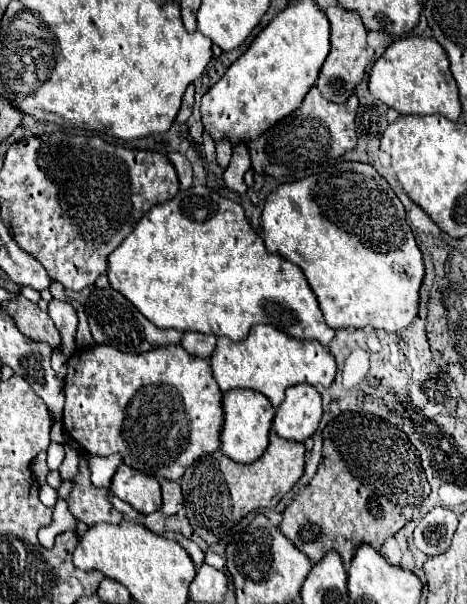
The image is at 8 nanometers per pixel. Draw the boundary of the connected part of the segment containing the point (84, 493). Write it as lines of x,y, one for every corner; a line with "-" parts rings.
81,453
79,463
79,475
73,479
73,493
67,499
71,513
83,521
85,525
93,527
97,523
111,523
117,525
123,521
123,513
119,513
109,501
107,501
107,489
97,489
89,481
89,469
85,455

